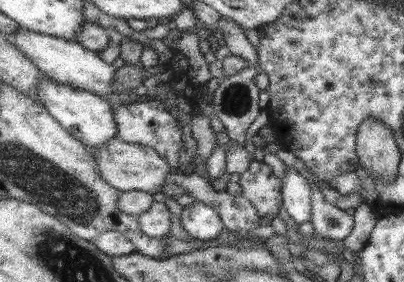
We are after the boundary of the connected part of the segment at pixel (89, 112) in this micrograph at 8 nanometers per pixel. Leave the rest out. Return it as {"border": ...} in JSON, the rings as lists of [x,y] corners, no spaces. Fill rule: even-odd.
{"border":[[[46,79],[46,81],[40,81],[40,85],[37,86],[35,99],[46,106],[56,121],[59,121],[74,137],[79,138],[90,149],[106,144],[118,133],[114,105],[91,91],[76,89]]]}

